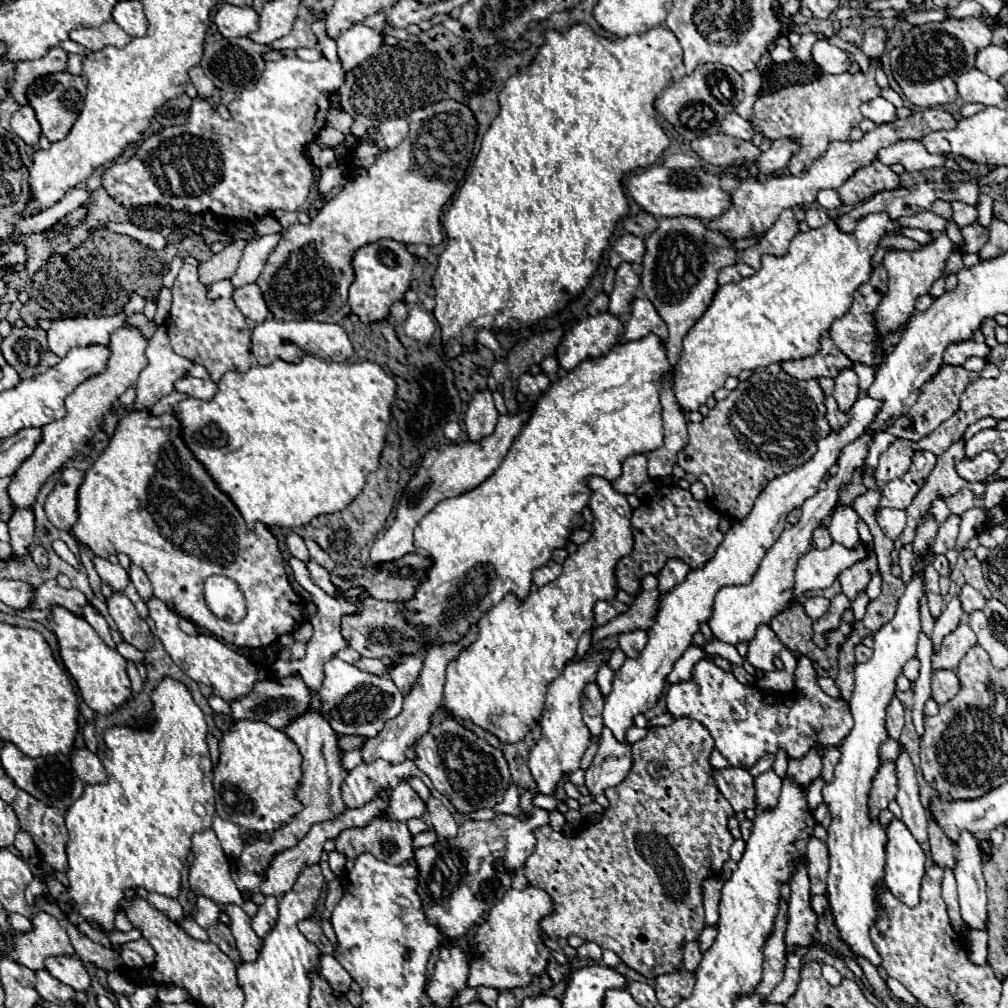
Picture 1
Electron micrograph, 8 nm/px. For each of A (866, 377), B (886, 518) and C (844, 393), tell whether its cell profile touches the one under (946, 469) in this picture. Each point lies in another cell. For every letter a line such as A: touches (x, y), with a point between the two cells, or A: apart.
A: apart
B: touches (904, 527)
C: apart

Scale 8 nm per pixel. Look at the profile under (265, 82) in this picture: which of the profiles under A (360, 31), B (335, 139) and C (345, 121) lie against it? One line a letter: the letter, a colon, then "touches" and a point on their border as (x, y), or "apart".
A: touches (341, 68)
B: touches (318, 132)
C: touches (326, 116)

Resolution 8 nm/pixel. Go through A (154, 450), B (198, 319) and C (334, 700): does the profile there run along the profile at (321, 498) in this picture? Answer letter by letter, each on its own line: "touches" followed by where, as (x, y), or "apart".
A: touches (214, 481)
B: touches (234, 370)
C: apart

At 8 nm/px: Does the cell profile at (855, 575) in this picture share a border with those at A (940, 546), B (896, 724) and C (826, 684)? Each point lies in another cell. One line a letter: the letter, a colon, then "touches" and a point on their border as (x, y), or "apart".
A: apart
B: apart
C: apart

